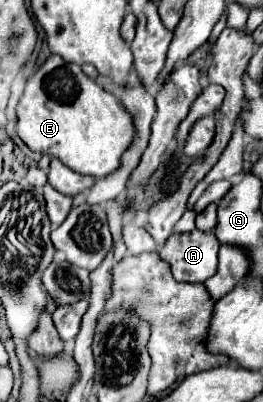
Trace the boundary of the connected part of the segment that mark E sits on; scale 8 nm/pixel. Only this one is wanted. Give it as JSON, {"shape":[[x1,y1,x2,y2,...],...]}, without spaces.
{"shape":[[56,54,28,78,16,116,18,136,32,152,58,158,74,172,94,178,102,178,120,166,120,156,134,136,132,118,118,106,116,98,88,78,78,64,64,62]]}

